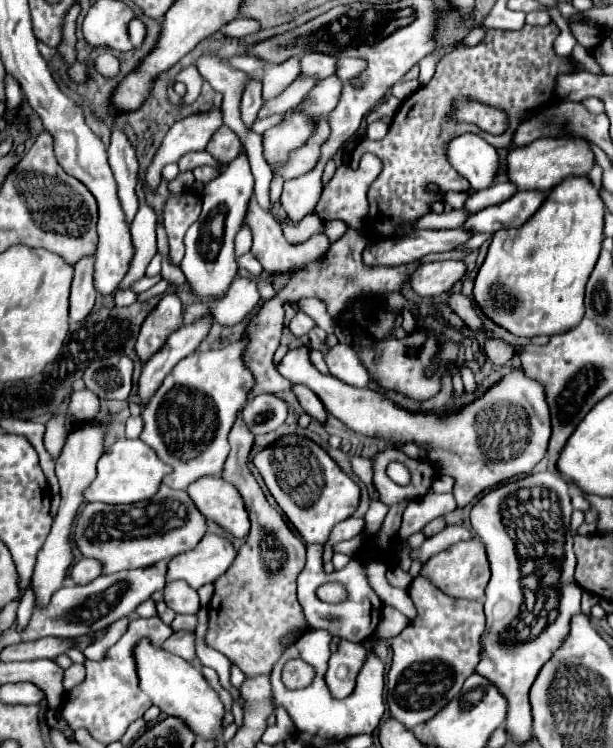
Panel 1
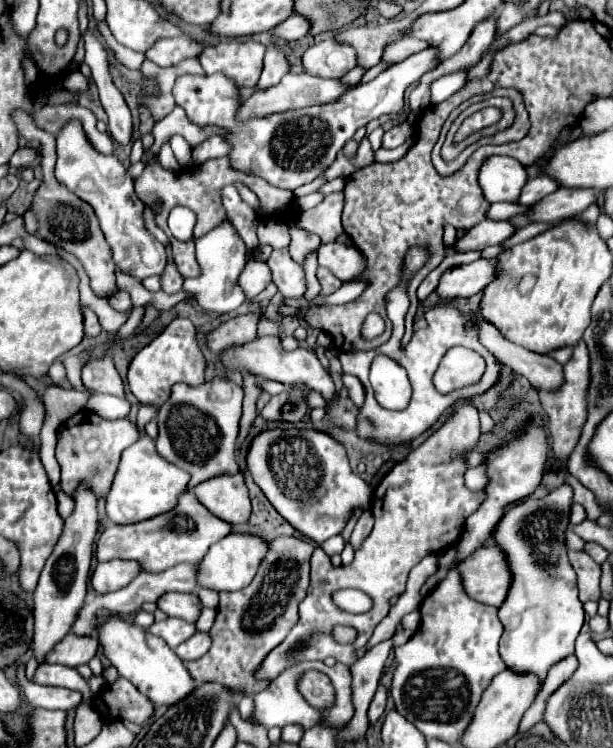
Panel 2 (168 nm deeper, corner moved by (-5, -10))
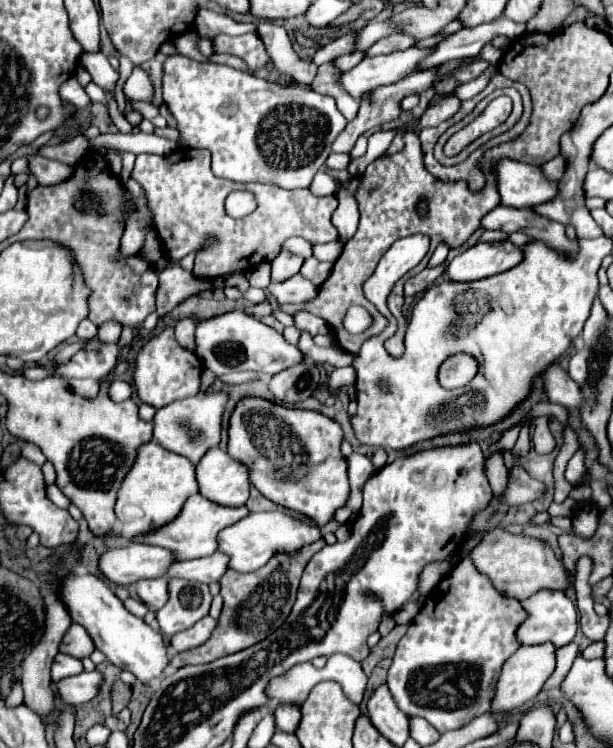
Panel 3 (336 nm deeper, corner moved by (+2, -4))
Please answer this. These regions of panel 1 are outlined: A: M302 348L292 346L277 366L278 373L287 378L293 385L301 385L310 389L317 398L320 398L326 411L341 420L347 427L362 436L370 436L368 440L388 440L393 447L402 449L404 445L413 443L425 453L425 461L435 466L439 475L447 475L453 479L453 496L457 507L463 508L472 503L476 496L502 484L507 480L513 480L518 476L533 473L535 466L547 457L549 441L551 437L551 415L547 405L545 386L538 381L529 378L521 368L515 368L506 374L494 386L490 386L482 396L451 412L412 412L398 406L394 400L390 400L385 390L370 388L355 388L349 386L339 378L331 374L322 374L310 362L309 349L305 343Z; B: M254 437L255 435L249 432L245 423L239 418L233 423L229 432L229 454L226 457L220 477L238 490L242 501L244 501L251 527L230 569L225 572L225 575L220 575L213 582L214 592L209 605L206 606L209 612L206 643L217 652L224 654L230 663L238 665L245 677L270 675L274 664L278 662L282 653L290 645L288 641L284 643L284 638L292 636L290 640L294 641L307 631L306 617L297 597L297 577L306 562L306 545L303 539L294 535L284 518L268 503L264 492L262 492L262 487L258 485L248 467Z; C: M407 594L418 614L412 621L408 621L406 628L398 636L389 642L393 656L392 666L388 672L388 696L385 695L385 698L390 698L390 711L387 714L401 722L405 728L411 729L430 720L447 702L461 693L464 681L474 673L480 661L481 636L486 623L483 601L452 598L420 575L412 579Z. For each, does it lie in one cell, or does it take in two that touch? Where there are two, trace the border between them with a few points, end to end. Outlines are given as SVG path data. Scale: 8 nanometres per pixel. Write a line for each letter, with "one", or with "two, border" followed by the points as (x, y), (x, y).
A: one
B: one
C: one

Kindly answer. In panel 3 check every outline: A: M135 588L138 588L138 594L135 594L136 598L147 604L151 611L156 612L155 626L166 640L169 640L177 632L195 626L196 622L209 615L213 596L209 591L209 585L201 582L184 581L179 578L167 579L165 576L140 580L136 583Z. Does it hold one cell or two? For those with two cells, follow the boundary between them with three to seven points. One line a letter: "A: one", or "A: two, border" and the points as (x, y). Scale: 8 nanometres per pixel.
A: two, border (169, 579), (167, 581), (167, 600), (156, 612)

